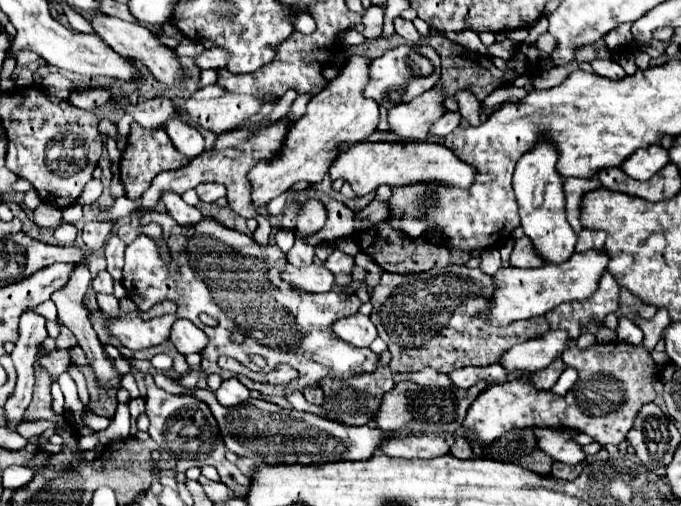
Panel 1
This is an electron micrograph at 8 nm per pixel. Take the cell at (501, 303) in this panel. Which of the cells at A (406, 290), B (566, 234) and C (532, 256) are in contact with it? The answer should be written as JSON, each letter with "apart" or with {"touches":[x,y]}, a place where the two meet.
{"A":{"touches":[512,321]},"B":{"touches":[562,261]},"C":{"touches":[525,267]}}

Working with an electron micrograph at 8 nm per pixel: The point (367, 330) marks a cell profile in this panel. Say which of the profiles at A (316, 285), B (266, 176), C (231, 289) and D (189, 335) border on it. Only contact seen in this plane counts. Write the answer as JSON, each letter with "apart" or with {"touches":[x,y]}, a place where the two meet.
{"A":"apart","B":"apart","C":{"touches":[348,342]},"D":"apart"}

